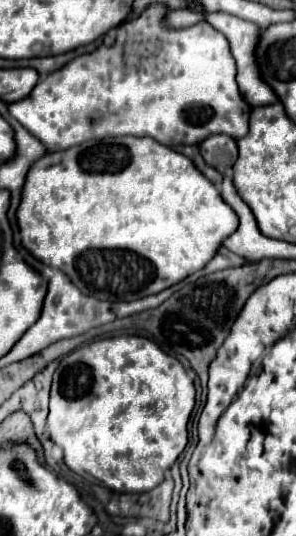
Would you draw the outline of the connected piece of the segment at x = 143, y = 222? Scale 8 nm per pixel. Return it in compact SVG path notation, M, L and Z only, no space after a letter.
M111 137L111 139L103 139L103 141L87 141L77 147L67 149L67 151L45 153L29 169L29 175L27 175L27 181L23 187L23 195L21 195L21 205L17 209L17 223L19 223L19 231L21 231L21 243L35 259L39 259L41 263L49 263L51 267L57 267L59 271L65 271L65 275L69 275L69 279L73 279L73 285L81 293L101 299L101 301L135 301L135 299L155 295L155 293L179 283L187 275L203 269L207 265L207 261L221 247L221 241L225 237L229 237L239 227L239 219L237 219L235 211L221 199L217 187L203 173L199 173L199 169L191 163L191 159L187 159L185 155L181 155L181 153L177 153L149 137Z

